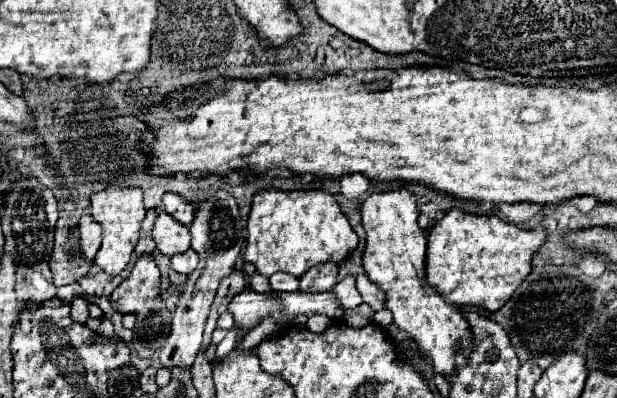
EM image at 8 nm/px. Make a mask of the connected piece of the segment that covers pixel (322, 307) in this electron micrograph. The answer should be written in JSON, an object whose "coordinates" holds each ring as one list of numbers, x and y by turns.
{"coordinates":[[243,289,241,293,237,293,231,303,227,305,227,311,233,315,233,321,235,321,235,327,237,329,243,329,243,331,249,331,249,329,255,329,257,323,265,321,267,317,273,317,275,323,283,323,283,321,293,321,297,315,315,315,315,313,325,313,329,315,331,319,341,319,343,311,337,303,337,299,331,295,331,293,301,293,301,291,295,291,295,293,255,293,251,289]]}

